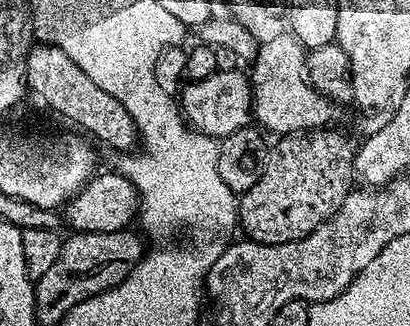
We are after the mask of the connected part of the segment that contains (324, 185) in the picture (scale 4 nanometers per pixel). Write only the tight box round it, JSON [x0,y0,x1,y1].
[237,129,355,243]

